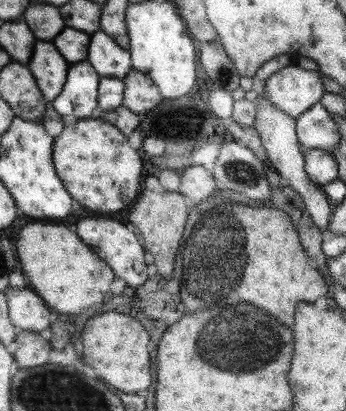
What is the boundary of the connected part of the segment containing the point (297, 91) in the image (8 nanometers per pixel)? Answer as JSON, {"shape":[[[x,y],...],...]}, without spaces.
{"shape":[[[289,65],[276,70],[264,86],[266,99],[295,119],[323,96],[321,73]]]}

